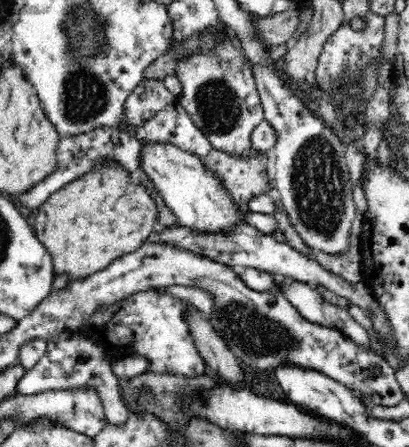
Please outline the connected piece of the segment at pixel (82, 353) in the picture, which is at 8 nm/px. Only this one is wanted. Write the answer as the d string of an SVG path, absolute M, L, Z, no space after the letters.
M74 331L61 332L46 342L46 352L33 369L29 369L19 379L16 393L19 395L33 395L41 392L57 391L71 388L93 387L99 396L105 409L105 421L111 425L125 425L130 410L120 399L121 391L119 378L111 369L110 356L99 347L91 338Z

